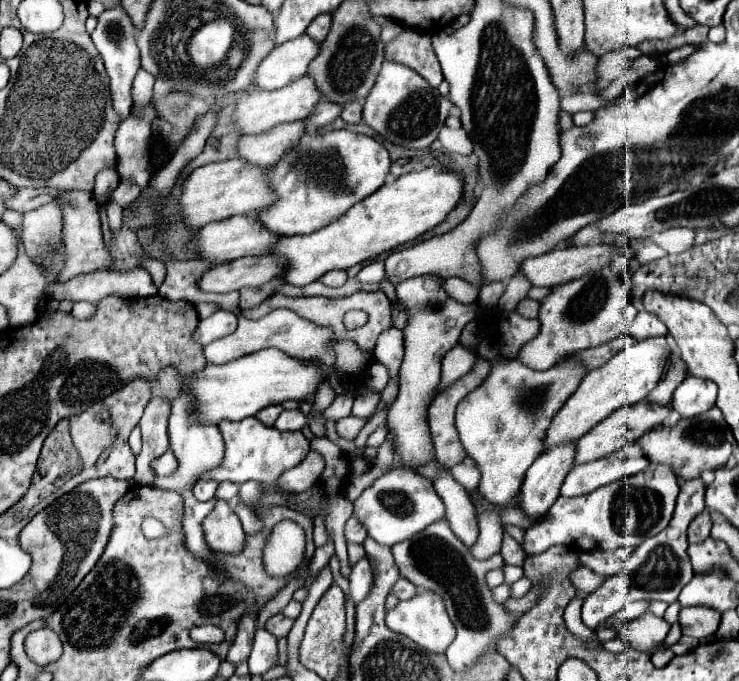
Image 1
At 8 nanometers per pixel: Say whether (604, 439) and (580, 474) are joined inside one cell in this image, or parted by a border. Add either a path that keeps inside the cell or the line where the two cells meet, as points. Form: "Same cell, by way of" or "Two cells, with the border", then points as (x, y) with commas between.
Two cells, with the border (575, 464), (587, 464), (594, 460), (605, 458), (616, 450), (623, 448), (626, 444), (637, 443)

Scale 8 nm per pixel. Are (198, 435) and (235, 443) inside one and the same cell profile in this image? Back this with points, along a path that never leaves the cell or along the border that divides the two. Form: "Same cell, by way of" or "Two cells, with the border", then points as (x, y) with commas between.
Two cells, with the border (200, 479), (200, 476), (202, 476), (202, 474), (208, 473), (210, 470), (216, 469), (224, 461), (225, 442), (222, 433), (218, 428), (218, 425)

